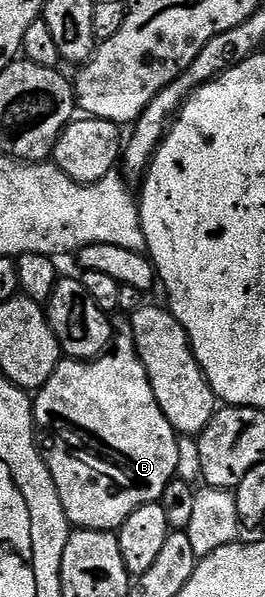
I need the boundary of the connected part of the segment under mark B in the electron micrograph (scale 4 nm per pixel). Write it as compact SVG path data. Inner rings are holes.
M129 330L119 331L109 349L103 352L101 356L96 357L95 360L63 359L62 363L56 366L52 378L48 378L45 386L37 389L32 403L34 406L34 426L37 435L40 437L40 448L44 453L46 469L52 474L52 482L60 494L60 506L64 506L64 514L75 529L91 528L101 532L114 532L122 527L123 522L128 518L128 514L132 514L132 510L140 510L140 506L145 504L159 503L164 490L179 475L178 459L182 456L181 450L178 449L179 433L174 431L174 427L170 425L168 418L164 418L164 414L152 394L148 374L140 362L134 339Z

